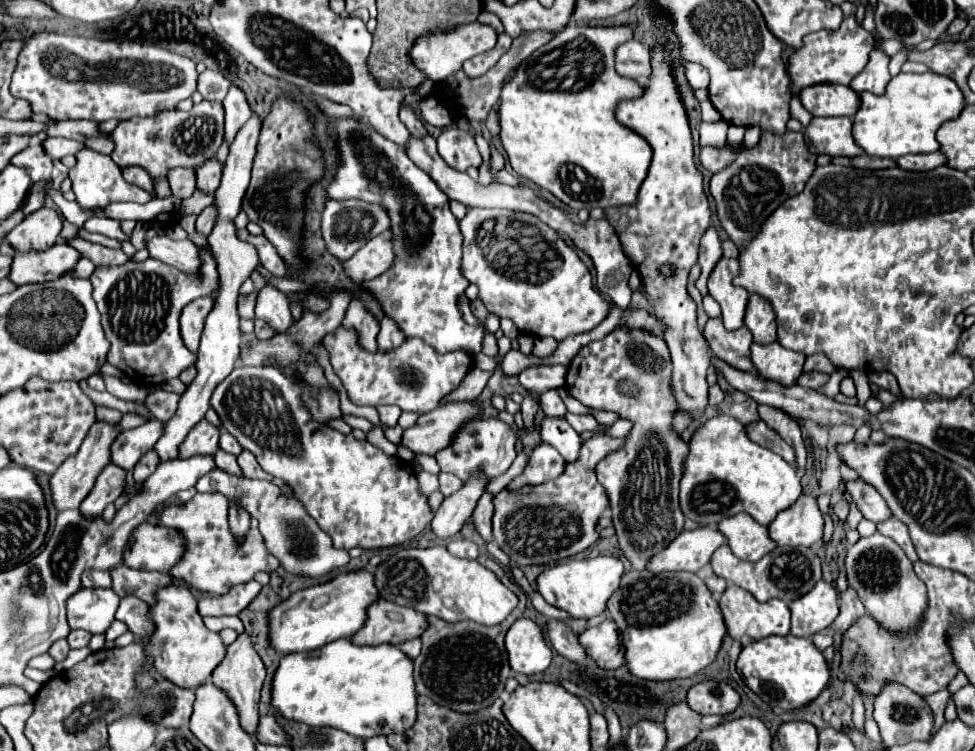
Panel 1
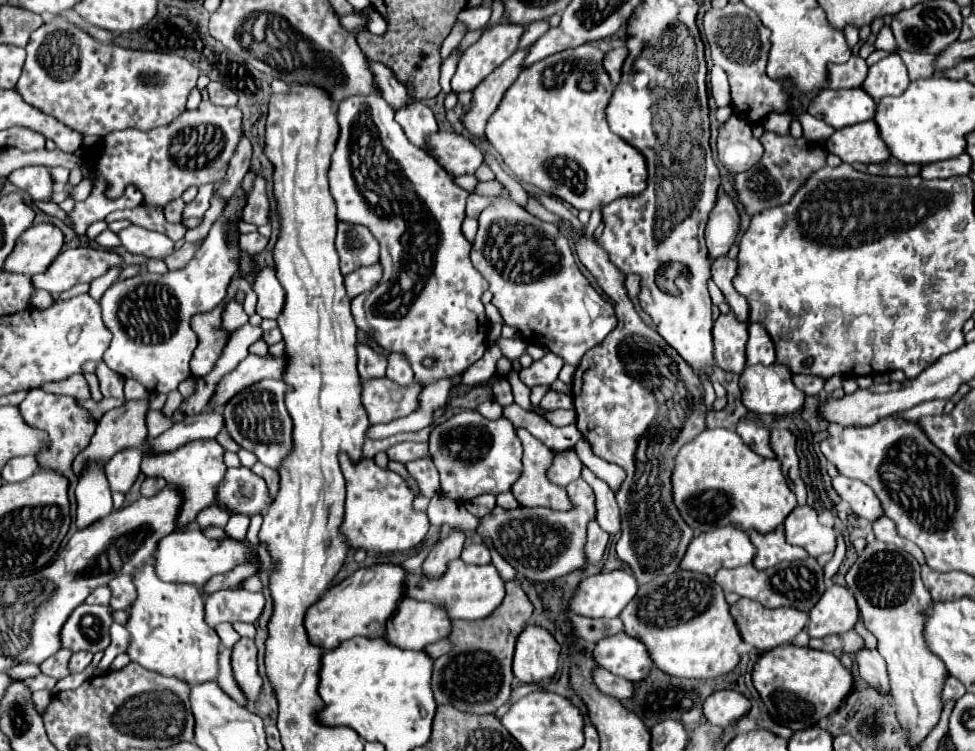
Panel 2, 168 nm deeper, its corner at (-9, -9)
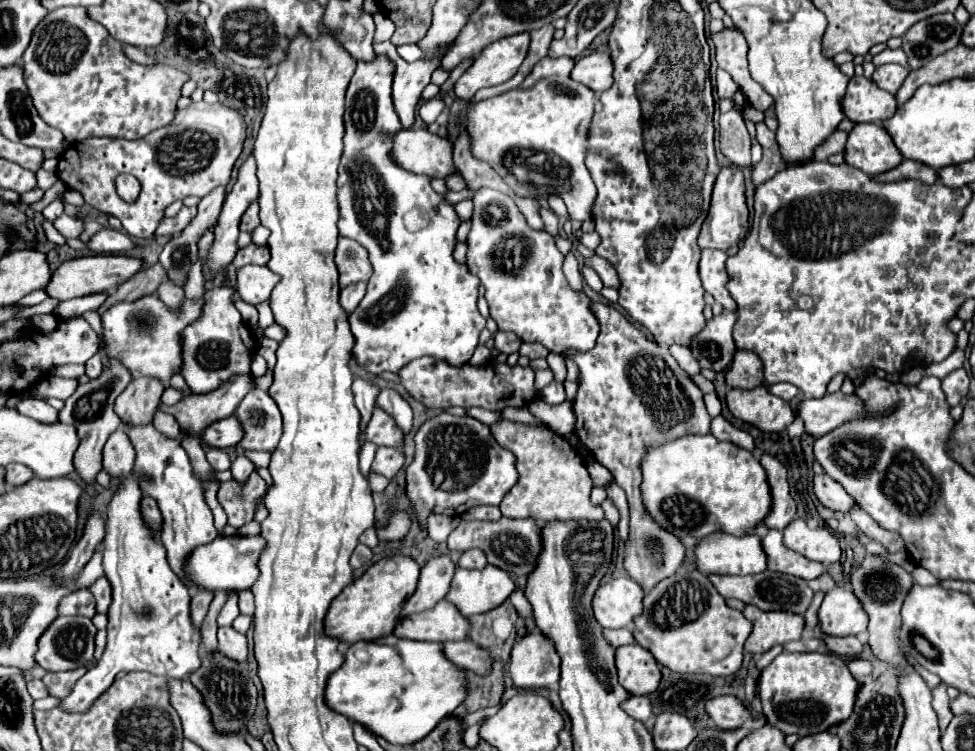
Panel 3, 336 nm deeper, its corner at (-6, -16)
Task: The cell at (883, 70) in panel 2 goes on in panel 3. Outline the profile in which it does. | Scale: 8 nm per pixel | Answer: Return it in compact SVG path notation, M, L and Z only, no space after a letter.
M886 64L886 66L878 66L872 74L872 80L878 88L890 92L892 96L900 90L900 86L904 84L908 74L908 68L902 68L898 64Z

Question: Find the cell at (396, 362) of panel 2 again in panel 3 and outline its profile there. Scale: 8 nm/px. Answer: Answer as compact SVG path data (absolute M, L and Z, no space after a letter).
M384 388L384 390L380 390L380 396L378 396L376 404L380 408L384 408L396 420L396 424L400 424L400 428L404 428L404 434L410 432L410 428L412 428L412 408L402 394L398 394L392 388Z

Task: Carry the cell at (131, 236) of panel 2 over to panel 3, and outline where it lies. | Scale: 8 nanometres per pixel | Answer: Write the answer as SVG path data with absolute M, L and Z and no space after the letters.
M104 228L88 242L88 248L96 254L122 254L126 250L136 248L136 244L130 240L128 234L116 232L112 228Z

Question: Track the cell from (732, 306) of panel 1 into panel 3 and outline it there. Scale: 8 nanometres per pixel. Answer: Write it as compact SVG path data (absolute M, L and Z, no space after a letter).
M704 250L700 260L700 278L704 282L704 290L710 292L716 302L720 302L728 312L736 312L736 302L732 300L730 292L726 290L728 272L726 272L726 252Z

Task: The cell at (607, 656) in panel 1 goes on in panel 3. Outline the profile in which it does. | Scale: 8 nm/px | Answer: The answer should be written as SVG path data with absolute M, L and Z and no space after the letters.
M640 644L616 648L616 668L620 684L630 694L650 694L660 684L660 668L654 656Z

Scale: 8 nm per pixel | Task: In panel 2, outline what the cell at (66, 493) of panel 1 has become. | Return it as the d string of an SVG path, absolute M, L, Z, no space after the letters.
M149 397L143 399L133 399L133 401L125 401L121 407L115 407L111 411L107 411L99 423L97 423L97 431L91 437L91 443L87 445L85 451L81 451L75 461L73 461L73 471L75 475L79 475L85 467L85 459L95 459L95 461L107 461L109 457L113 457L117 451L125 449L125 447L141 447L147 439L147 425L145 425L145 415L149 411Z

